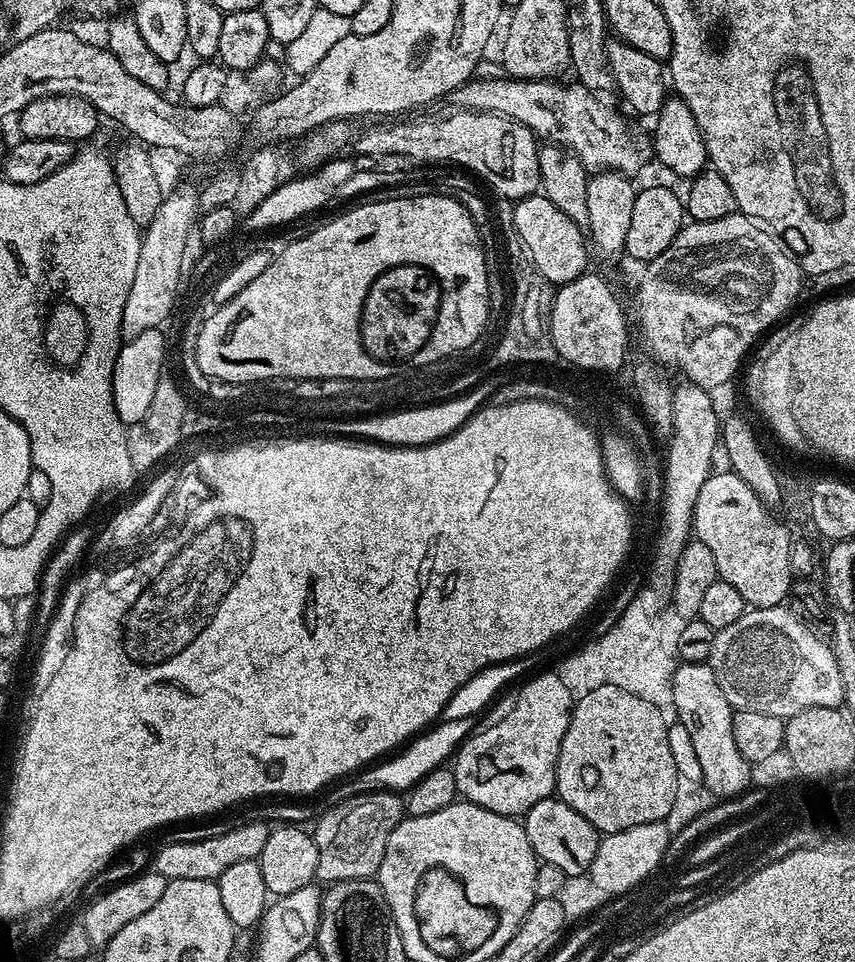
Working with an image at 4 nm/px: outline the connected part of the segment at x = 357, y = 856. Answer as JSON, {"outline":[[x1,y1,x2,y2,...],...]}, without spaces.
{"outline":[[395,791,364,792,325,809,314,827,318,846,316,880,325,880,325,885,331,886,337,880,367,880,375,877,386,854,386,842,390,842,390,834,398,827,406,812,401,797]]}

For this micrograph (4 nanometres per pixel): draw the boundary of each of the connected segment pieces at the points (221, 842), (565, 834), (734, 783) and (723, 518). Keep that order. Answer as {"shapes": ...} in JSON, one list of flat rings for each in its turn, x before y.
{"shapes":[[[267,823,240,824,229,832,220,832,217,836,208,836,205,840,176,840,156,852,154,870,168,880,178,878,202,878,216,881,226,870,226,866,234,866,234,862,255,860,262,854,262,846,266,846,270,828]],[[549,798,530,806,528,812,523,813,522,823,526,830,526,838,530,838,530,846,534,850,537,861,550,863,551,866,558,866,558,869,565,872,567,877,585,875,591,869,594,862,594,854,598,854,602,836,596,831,596,828,578,810,570,807,566,801,559,798]],[[708,662,681,663,672,679,672,693,677,721,686,726,686,734,690,734,690,742,694,745,694,754,698,754,698,762,702,765,703,787,708,787,716,798,743,796,753,787,754,768,746,758,742,758,742,754,738,754,732,733,734,709,730,702,726,702,722,686,718,686,715,668]],[[731,470,717,471,709,475,707,482,698,490,698,498,692,511,692,532,695,539,706,542,710,546,710,554,714,554,716,575,721,580,730,582,738,594,742,594,745,605,752,608,779,608,789,599,794,577,790,570,790,550,794,537,788,533,784,524,779,524,771,516,769,505,763,504,754,490,742,482]]]}

